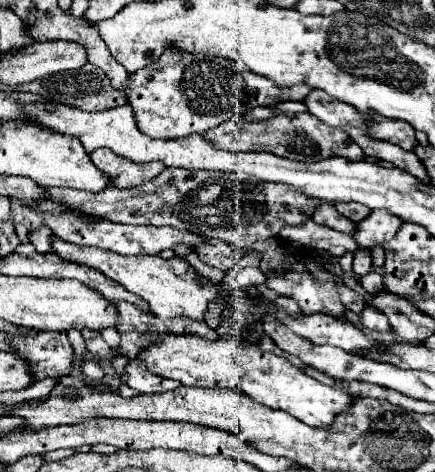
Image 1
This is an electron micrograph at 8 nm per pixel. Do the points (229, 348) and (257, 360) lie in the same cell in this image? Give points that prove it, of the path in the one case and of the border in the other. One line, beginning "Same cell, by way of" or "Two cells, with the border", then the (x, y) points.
Same cell, by way of (244, 353)

